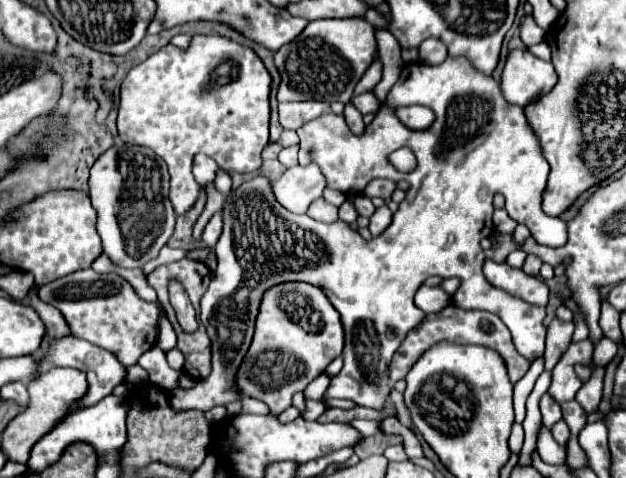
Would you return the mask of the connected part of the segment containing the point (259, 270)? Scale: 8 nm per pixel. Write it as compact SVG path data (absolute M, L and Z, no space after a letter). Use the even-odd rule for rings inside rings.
M449 55L443 63L439 63L439 65L425 65L425 63L411 63L411 65L405 65L405 67L403 67L403 73L401 73L401 79L393 85L393 89L391 89L389 95L387 95L387 103L389 103L389 107L381 107L381 111L377 112L374 120L365 127L363 135L353 135L353 133L349 131L349 127L347 127L347 123L342 115L334 115L334 113L325 113L325 115L321 115L321 117L317 117L317 119L305 123L303 127L299 127L299 129L296 130L297 135L299 135L299 165L306 166L307 163L315 161L315 163L321 167L321 171L323 171L323 175L325 175L325 179L327 179L327 187L333 187L333 189L337 189L337 191L341 191L341 193L347 193L347 195L357 195L357 193L361 193L363 187L365 187L369 181L373 181L373 179L391 179L391 181L401 181L401 179L403 179L403 181L409 181L409 183L411 183L411 189L407 191L405 201L399 205L399 211L394 213L392 222L389 227L387 227L387 231L383 231L379 237L373 237L371 241L365 241L356 230L349 227L347 223L343 223L343 221L335 221L333 225L327 225L327 223L319 223L319 221L315 221L315 219L309 219L309 215L295 215L295 213L289 213L287 209L283 209L283 207L275 201L275 195L273 195L273 191L271 191L269 179L267 179L267 191L263 189L263 177L255 177L255 179L251 179L251 181L245 181L237 191L231 191L231 193L225 197L225 205L223 205L223 219L225 219L225 225L223 225L221 239L219 239L219 243L217 243L217 261L219 261L219 267L217 267L217 273L215 273L213 279L211 279L209 289L207 289L205 295L201 297L201 315L199 315L199 319L201 319L201 323L205 325L207 335L209 335L209 339L211 339L211 343L213 343L213 371L211 371L211 375L209 375L207 379L197 381L197 385L195 385L193 389L187 389L187 391L185 391L185 389L173 389L173 391L169 391L169 401L173 403L173 409L175 409L175 411L191 411L191 409L209 411L209 409L215 407L215 405L227 405L227 403L231 403L231 401L235 401L235 399L241 399L241 395L237 393L237 387L235 387L235 373L237 373L237 369L239 369L239 365L241 365L241 359L245 357L245 353L247 353L247 349L249 349L249 345L251 345L253 327L255 327L255 319L257 319L259 305L261 305L261 295L265 295L267 287L275 287L277 283L303 281L303 283L321 287L321 291L329 297L331 305L339 311L341 323L343 323L343 331L345 331L343 369L341 369L341 373L339 373L337 377L331 379L331 385L329 385L325 397L349 399L349 401L353 401L353 403L359 405L359 407L369 407L369 409L381 411L381 407L385 407L385 403L389 401L389 393L391 393L389 373L387 373L387 371L389 371L389 363L391 363L391 359L393 359L397 347L399 347L401 341L405 339L405 335L407 335L413 327L417 327L426 316L421 309L415 307L413 295L415 295L415 291L423 285L423 281L425 281L427 277L431 277L431 275L439 275L439 277L459 277L463 283L461 283L459 291L455 293L455 305L457 305L457 307L461 307L461 309L479 309L479 311L489 311L489 313L499 315L501 321L509 327L509 331L511 331L511 335L513 335L513 343L515 343L517 351L519 351L523 357L527 357L529 361L533 361L535 357L543 355L546 338L546 327L543 325L543 321L546 316L546 308L525 303L523 299L515 299L513 295L505 293L503 289L493 287L493 285L485 279L485 275L483 274L485 255L480 246L480 241L484 238L489 238L493 232L493 195L495 195L495 193L501 193L501 195L503 195L505 198L505 209L509 217L513 217L517 223L525 223L525 225L529 227L531 236L537 243L549 245L549 247L561 247L561 245L567 243L567 223L565 223L563 219L553 219L553 217L549 217L549 215L545 215L545 213L541 211L541 193L543 193L543 189L545 189L545 185L547 185L549 165L547 165L541 147L539 147L537 135L535 135L533 129L527 125L523 107L517 107L517 105L507 103L505 97L503 97L503 93L501 93L499 83L497 83L491 75L485 75L485 73L477 71L477 69L469 63L469 59L465 59L465 57L451 57L451 55ZM397 105L425 105L425 107L429 107L429 109L435 111L435 123L433 123L429 129L425 129L425 131L411 131L411 129L407 129L403 123L399 123L399 119L393 115L391 109L395 109ZM401 147L409 147L409 149L413 151L415 159L417 159L415 169L409 171L409 173L401 173L401 171L397 171L397 169L389 163L389 155L397 151L397 149L401 149ZM257 189L263 191L263 193L267 193L267 199L273 199L271 203L273 203L275 207L267 205L267 199L261 199L261 201L259 201L259 199L257 199ZM275 213L291 215L291 221L275 221Z

